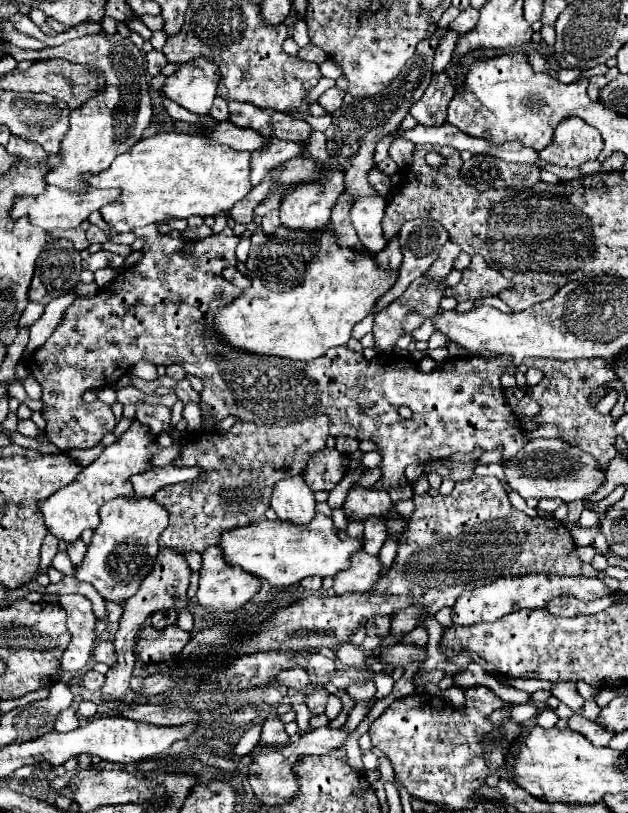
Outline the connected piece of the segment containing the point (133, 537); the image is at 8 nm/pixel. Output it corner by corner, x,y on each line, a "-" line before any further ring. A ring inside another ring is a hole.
116,497
100,509
100,525
94,531
92,543
86,551
82,565
76,569
78,581
88,581
96,591
114,603
132,597
142,581
154,567
158,555
158,537
168,525
168,513
152,497
124,499

